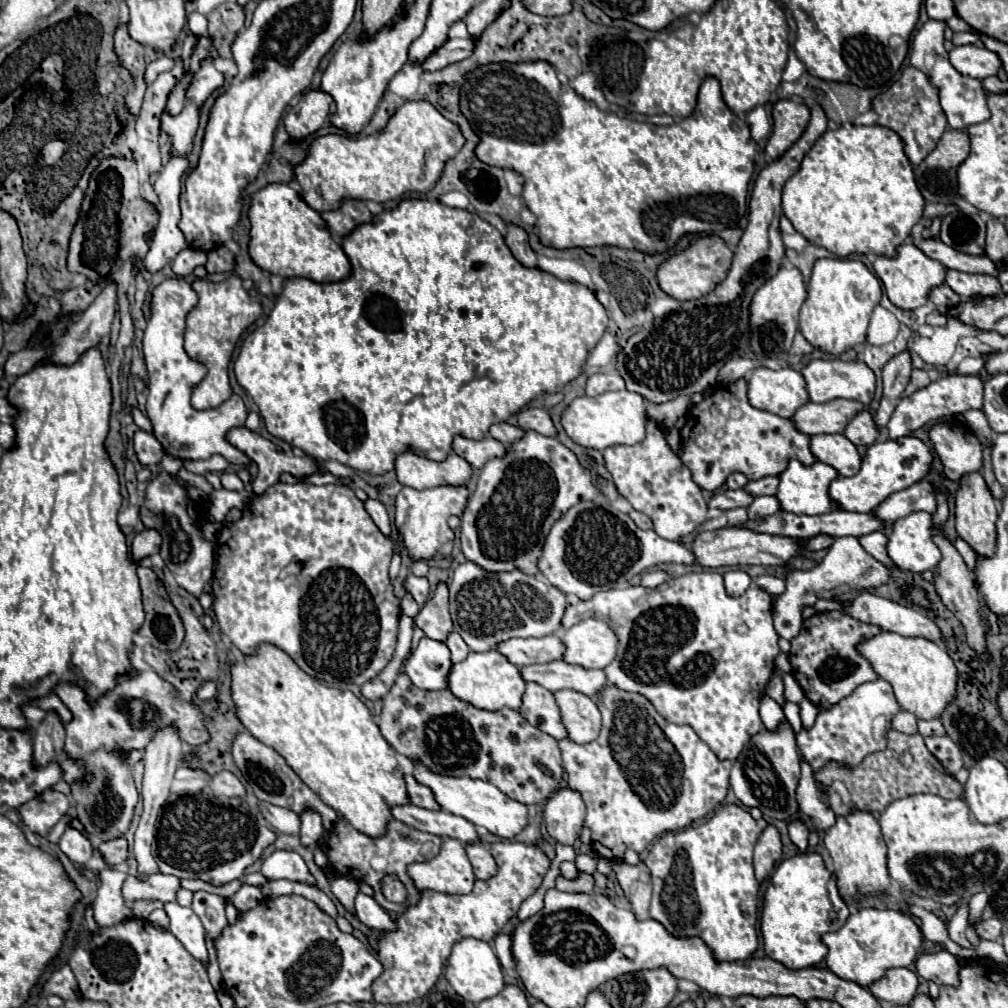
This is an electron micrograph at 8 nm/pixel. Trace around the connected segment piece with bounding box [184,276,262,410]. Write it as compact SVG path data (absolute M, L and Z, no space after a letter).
M230 276L224 282L208 282L196 280L192 288L198 292L198 304L186 316L186 334L184 334L184 350L188 356L208 368L206 378L194 386L192 406L196 410L210 410L220 406L224 400L232 396L232 388L228 382L228 364L232 350L240 338L240 334L262 314L262 306L256 298L252 298L244 288L238 276Z

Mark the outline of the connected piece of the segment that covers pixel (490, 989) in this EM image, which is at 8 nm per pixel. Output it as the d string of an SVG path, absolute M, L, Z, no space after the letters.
M464 938L452 946L452 954L448 958L444 976L462 998L466 998L474 1004L496 996L504 988L502 968L500 968L500 962L498 962L494 950L490 948L490 944L476 940L476 938Z

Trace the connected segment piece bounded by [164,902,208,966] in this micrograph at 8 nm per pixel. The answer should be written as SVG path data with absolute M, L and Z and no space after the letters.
M178 902L164 904L166 914L170 918L170 932L184 944L184 948L200 960L204 966L208 966L208 952L204 944L204 926L200 918L194 914L192 908L184 908Z

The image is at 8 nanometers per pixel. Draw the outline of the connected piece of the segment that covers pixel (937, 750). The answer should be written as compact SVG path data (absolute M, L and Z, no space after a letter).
M928 736L924 738L924 742L926 742L926 748L942 762L942 766L950 774L956 774L964 766L960 748L948 736Z

